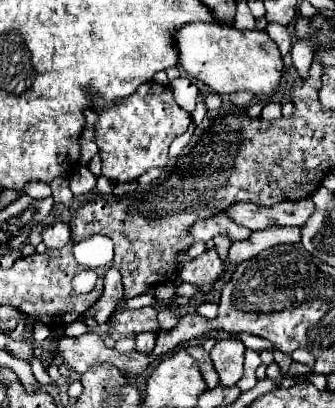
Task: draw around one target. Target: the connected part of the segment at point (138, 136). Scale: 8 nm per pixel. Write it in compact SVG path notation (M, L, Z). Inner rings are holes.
M155 81L143 83L119 105L93 97L91 107L99 115L95 123L95 143L99 147L103 175L117 183L133 181L151 167L165 167L171 141L191 125L191 115L175 103L171 89Z

